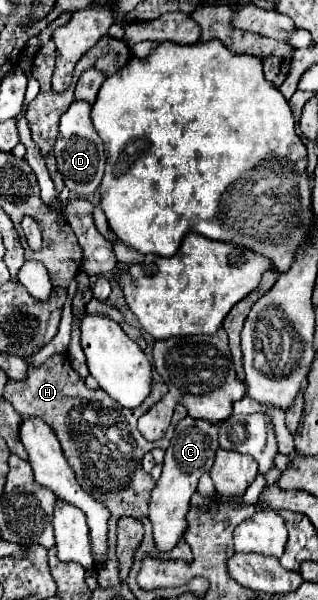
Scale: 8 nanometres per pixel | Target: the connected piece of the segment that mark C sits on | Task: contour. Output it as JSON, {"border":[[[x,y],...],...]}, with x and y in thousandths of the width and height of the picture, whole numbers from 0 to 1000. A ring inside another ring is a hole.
{"border":[[[579,695],[560,705],[535,745],[522,748],[516,782],[478,818],[465,852],[465,865],[484,882],[484,905],[503,922],[547,915],[547,908],[560,908],[560,902],[579,895],[591,882],[585,855],[597,845],[597,828],[610,825],[635,788],[648,788],[667,778],[679,752],[686,752],[686,708],[660,708],[654,702],[610,702],[604,695]]]}

